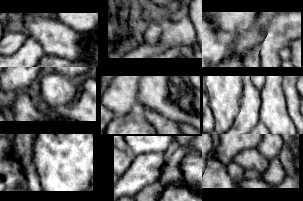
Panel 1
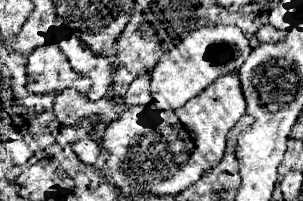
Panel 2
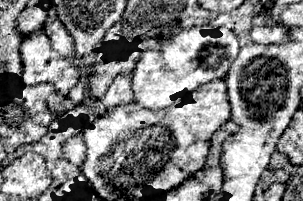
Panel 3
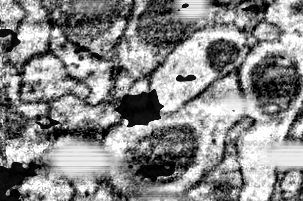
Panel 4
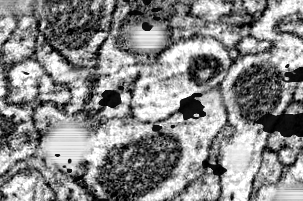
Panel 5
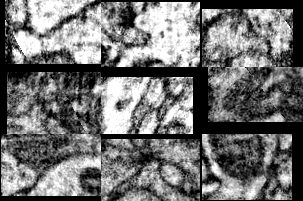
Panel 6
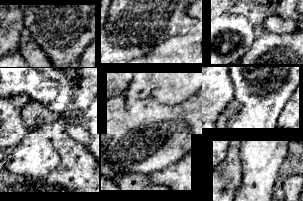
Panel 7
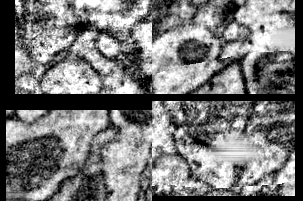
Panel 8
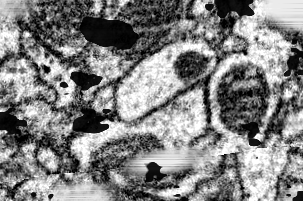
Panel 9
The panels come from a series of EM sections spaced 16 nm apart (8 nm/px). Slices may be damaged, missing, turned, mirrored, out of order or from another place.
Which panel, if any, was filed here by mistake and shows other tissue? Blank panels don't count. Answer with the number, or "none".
1

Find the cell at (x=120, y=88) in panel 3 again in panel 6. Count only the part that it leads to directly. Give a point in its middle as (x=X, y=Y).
(x=15, y=12)

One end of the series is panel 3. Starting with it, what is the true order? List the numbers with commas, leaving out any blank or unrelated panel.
3, 7, 5, 2, 4, 9, 8, 6

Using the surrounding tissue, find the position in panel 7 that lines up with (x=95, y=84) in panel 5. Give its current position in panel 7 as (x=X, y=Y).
(x=81, y=83)

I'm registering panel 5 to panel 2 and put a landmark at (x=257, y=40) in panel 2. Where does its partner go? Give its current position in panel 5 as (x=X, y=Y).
(x=238, y=52)

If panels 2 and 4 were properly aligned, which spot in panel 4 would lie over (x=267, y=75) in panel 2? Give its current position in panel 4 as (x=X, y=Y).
(x=266, y=76)

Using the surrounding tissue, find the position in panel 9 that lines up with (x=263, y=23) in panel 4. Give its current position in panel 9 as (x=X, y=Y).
(x=231, y=37)

